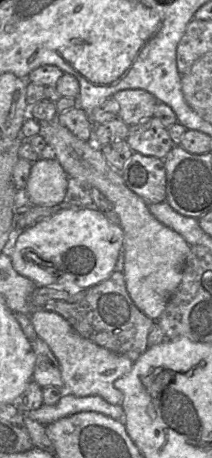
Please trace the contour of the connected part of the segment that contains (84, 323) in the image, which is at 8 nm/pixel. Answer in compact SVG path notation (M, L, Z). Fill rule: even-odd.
M119 271L89 288L78 302L49 301L42 309L61 315L80 336L133 361L149 347L147 338L155 323L136 307L126 290L124 275Z

